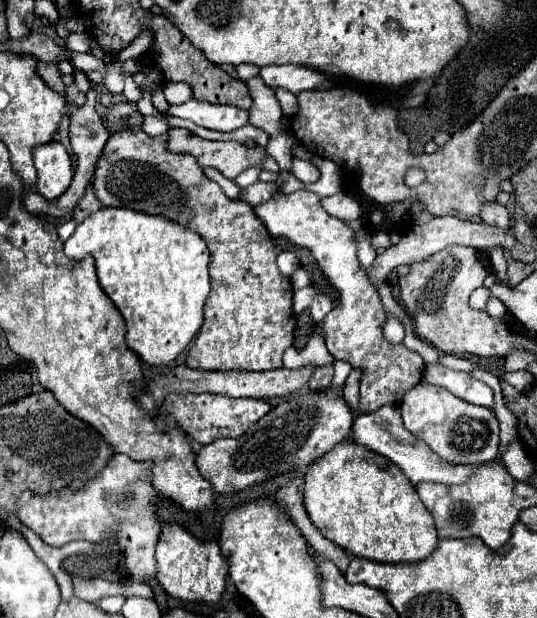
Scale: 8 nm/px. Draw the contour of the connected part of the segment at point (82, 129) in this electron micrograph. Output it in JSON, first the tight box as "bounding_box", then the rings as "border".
{"bounding_box":[23,90,109,218],"border":[[[91,90],[89,94],[86,94],[86,102],[83,106],[70,106],[67,104],[67,99],[65,103],[67,114],[71,116],[71,146],[73,146],[73,152],[77,156],[77,176],[73,178],[69,190],[57,202],[49,202],[41,194],[37,194],[37,192],[27,192],[23,196],[23,208],[29,210],[29,214],[33,214],[33,216],[45,214],[45,216],[55,216],[55,218],[67,218],[67,216],[73,214],[73,210],[79,204],[79,200],[83,198],[85,190],[93,182],[95,164],[97,164],[97,160],[99,160],[99,156],[103,152],[103,146],[105,146],[105,142],[109,138],[109,132],[105,130],[105,126],[101,122],[101,116],[95,110],[95,106],[97,106],[97,92],[95,90]]]}

